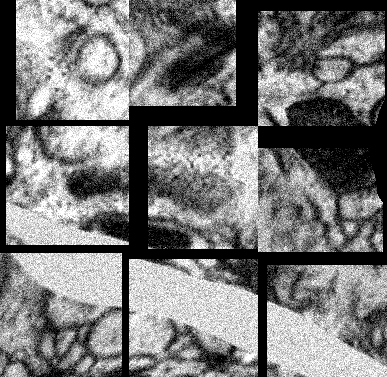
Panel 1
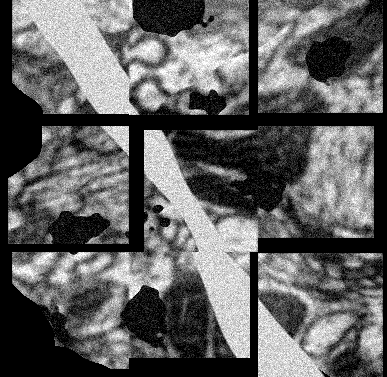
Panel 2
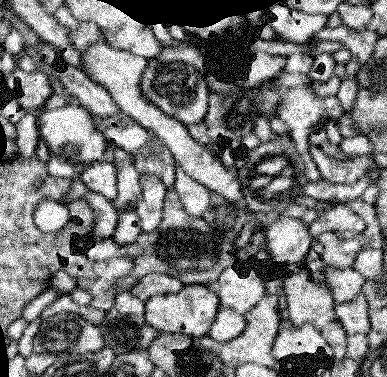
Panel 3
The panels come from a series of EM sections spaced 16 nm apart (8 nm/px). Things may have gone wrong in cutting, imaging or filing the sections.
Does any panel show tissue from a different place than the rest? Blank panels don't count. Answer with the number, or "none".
3

